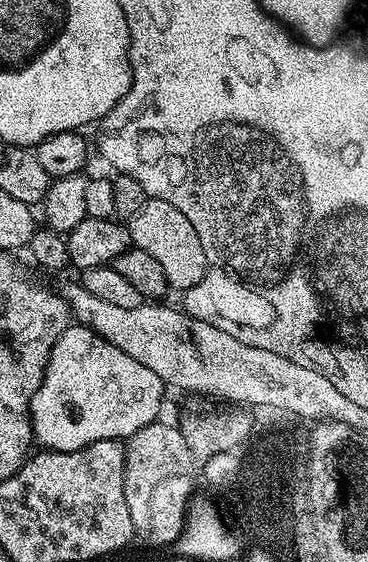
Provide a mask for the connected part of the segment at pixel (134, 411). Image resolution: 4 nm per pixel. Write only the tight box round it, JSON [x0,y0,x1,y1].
[29,324,165,452]

